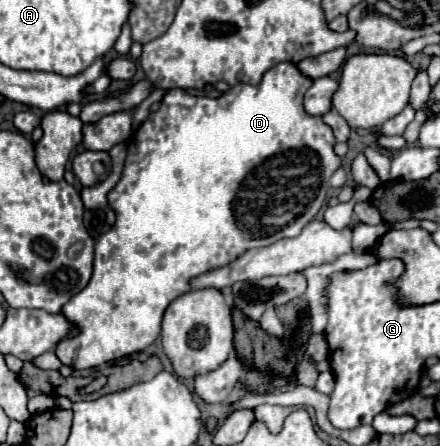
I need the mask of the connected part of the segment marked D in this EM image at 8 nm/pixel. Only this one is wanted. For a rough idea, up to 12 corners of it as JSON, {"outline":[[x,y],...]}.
{"outline":[[281,62],[165,94],[63,306],[65,366],[149,348],[191,278],[293,238],[341,166]]}

